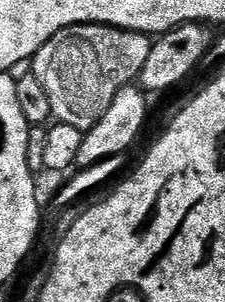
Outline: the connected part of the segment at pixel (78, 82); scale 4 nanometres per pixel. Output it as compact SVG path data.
M75 24L58 30L50 42L36 51L32 60L32 75L38 78L38 82L42 82L42 87L50 98L53 117L59 123L74 126L82 133L89 132L104 117L106 110L110 110L114 94L129 87L139 77L142 66L146 66L146 58L150 58L153 43L153 37L142 32L111 28L105 24Z

